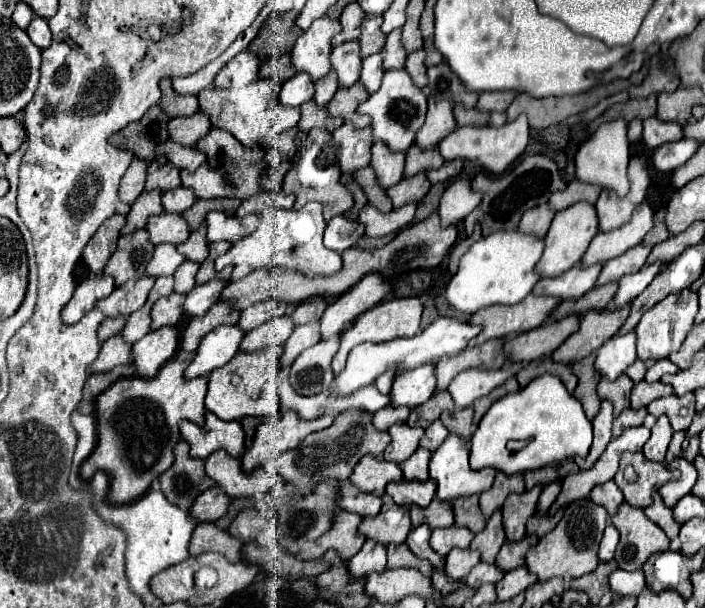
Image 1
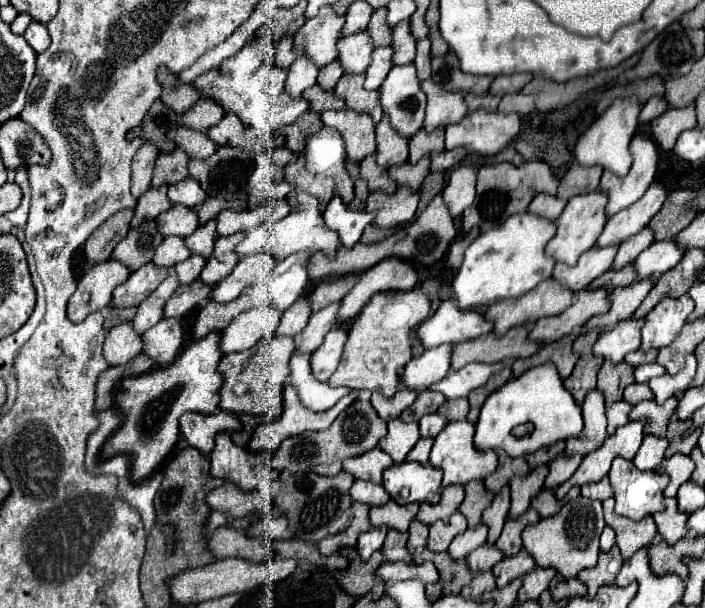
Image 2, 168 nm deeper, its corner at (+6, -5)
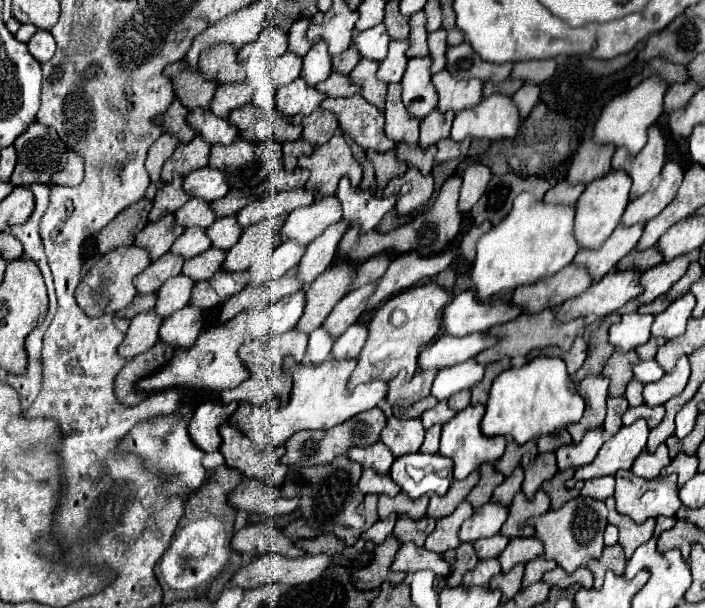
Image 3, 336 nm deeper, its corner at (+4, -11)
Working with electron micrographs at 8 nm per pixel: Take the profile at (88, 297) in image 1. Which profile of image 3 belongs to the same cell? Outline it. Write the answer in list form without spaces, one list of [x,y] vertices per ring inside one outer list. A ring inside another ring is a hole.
[[[136,244],[130,246],[120,246],[104,256],[100,256],[100,260],[96,262],[96,266],[82,278],[82,282],[78,284],[76,290],[76,300],[78,306],[88,314],[88,316],[102,316],[102,314],[116,314],[118,310],[126,308],[134,296],[138,294],[134,288],[134,278],[146,268],[150,266],[150,256],[144,248],[138,248]]]

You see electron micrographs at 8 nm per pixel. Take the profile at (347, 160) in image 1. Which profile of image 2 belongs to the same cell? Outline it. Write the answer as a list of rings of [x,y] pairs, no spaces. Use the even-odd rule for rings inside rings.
[[[348,108],[334,112],[322,112],[322,122],[340,132],[346,144],[346,156],[352,162],[360,162],[362,158],[374,154],[376,140],[374,140],[374,124],[372,118],[366,114],[356,114]]]

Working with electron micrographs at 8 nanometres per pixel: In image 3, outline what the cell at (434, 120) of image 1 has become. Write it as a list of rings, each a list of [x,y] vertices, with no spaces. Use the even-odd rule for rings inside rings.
[[[442,70],[432,76],[432,82],[440,94],[438,110],[440,112],[460,112],[464,108],[472,108],[482,100],[482,80],[454,80],[450,72]]]

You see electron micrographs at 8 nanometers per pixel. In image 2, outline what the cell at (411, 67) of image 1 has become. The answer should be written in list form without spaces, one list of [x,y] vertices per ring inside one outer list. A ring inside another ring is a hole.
[[[424,38],[424,40],[418,42],[414,66],[416,66],[416,70],[418,70],[420,82],[424,82],[424,80],[430,78],[430,38]]]

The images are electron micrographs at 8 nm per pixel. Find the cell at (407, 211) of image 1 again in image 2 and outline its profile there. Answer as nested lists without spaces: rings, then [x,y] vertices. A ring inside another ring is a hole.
[[[406,186],[398,188],[392,196],[374,192],[366,200],[366,210],[376,212],[374,224],[378,228],[396,228],[408,224],[416,214],[416,206],[418,206],[418,194],[410,192]]]

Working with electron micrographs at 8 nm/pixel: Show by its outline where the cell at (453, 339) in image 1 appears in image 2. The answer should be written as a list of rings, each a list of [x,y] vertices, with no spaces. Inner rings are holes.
[[[452,300],[442,302],[440,308],[416,330],[418,340],[424,348],[434,348],[440,344],[466,342],[492,332],[492,322],[484,320],[482,314],[460,310]]]

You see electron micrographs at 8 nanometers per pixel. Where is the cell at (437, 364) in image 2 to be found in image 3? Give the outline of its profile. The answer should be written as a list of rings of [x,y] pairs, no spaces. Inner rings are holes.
[[[440,334],[436,342],[428,344],[420,354],[420,368],[436,368],[442,370],[452,364],[460,364],[468,358],[474,358],[484,348],[494,346],[498,340],[490,334],[470,334],[470,336],[446,336]]]

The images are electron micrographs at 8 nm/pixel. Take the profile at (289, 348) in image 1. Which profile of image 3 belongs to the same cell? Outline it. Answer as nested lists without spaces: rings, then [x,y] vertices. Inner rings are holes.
[[[366,284],[362,288],[348,292],[336,304],[336,308],[330,312],[330,316],[322,324],[330,332],[330,336],[334,336],[334,338],[340,336],[342,332],[346,332],[348,326],[352,326],[362,316],[362,312],[366,310],[366,300],[370,298],[372,290],[374,290],[374,284]]]

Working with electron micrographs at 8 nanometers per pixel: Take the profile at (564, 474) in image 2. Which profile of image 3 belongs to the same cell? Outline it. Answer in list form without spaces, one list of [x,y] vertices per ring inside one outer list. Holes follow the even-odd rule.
[[[596,428],[596,430],[586,430],[584,438],[578,444],[566,444],[562,448],[558,448],[556,458],[558,458],[558,468],[566,470],[568,466],[584,466],[590,464],[598,450],[604,444],[604,428]]]

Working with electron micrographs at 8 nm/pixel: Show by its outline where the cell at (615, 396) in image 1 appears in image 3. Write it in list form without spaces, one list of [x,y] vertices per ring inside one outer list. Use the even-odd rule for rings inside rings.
[[[614,350],[614,354],[608,358],[608,362],[602,370],[602,372],[606,372],[604,376],[610,378],[610,396],[622,396],[624,394],[626,384],[632,378],[632,366],[638,360],[640,358],[638,358],[636,350],[630,350],[630,352]]]

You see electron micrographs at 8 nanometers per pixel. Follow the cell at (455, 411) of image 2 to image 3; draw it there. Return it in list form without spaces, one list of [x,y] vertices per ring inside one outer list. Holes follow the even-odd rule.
[[[466,390],[466,392],[456,392],[454,396],[450,396],[448,404],[450,404],[450,408],[456,410],[456,412],[464,410],[464,408],[470,404],[470,390]]]

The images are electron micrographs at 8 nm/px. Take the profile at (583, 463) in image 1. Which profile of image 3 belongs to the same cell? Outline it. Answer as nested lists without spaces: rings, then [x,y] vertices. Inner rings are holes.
[[[588,374],[578,384],[578,392],[586,400],[586,410],[584,410],[582,420],[578,420],[578,424],[570,424],[570,428],[568,428],[574,442],[580,442],[586,430],[598,428],[598,426],[604,424],[606,398],[608,398],[608,380],[602,374],[598,374],[598,376]]]

